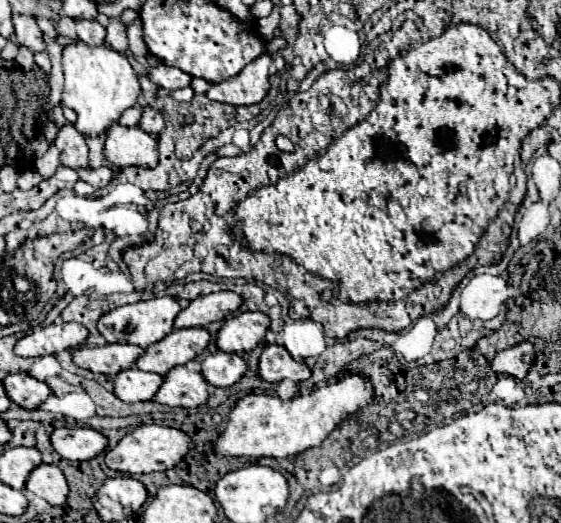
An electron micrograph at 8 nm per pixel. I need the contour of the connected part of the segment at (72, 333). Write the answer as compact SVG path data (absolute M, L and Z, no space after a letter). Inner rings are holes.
M52 323L48 327L36 329L30 335L24 335L16 341L16 355L20 357L42 357L56 355L64 349L74 349L86 343L86 329L78 323Z

